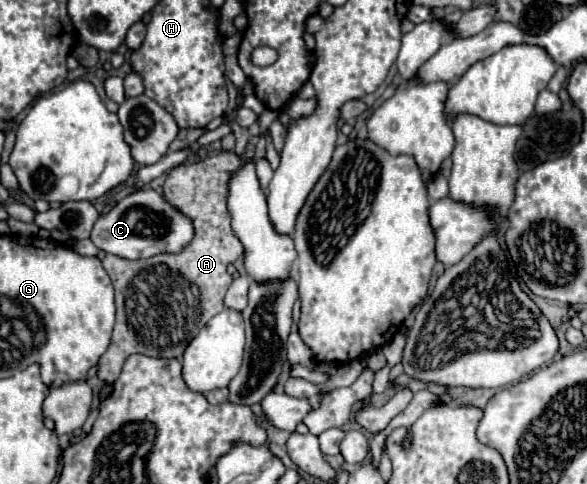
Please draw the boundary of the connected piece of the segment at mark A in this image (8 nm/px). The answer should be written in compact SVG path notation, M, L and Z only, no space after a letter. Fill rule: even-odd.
M215 152L213 156L175 166L165 184L163 184L163 196L165 200L177 208L183 216L187 216L193 222L195 236L187 248L179 254L157 254L147 260L123 260L119 256L107 254L103 258L103 268L113 280L115 288L115 306L117 306L117 320L113 328L111 346L99 360L99 372L97 376L105 380L107 384L113 384L119 378L121 366L127 356L131 354L145 354L145 356L157 356L157 358L179 358L187 344L199 334L199 330L219 314L223 306L223 296L231 284L231 274L227 274L227 266L233 264L237 258L243 256L243 244L231 230L231 216L227 212L227 184L231 176L241 168L241 158L235 152Z

